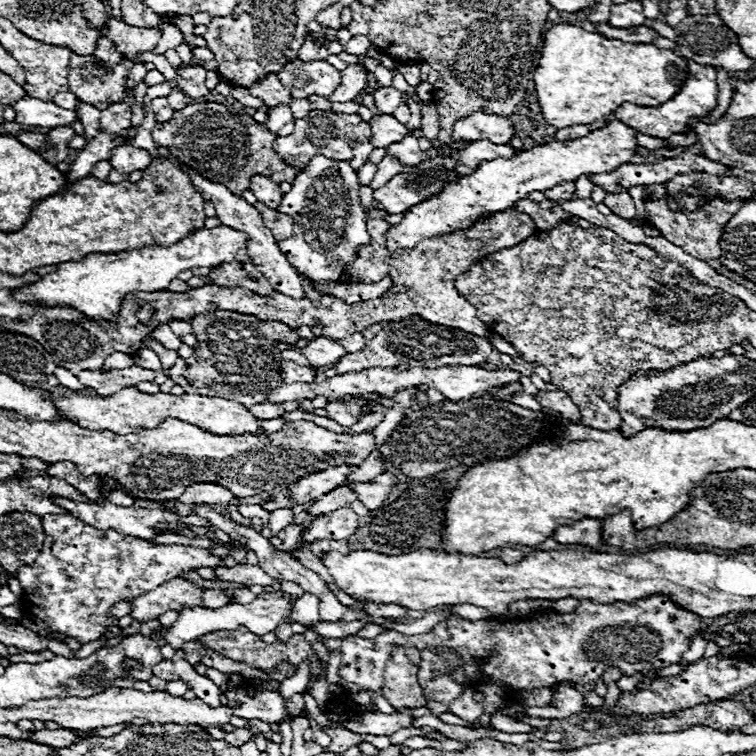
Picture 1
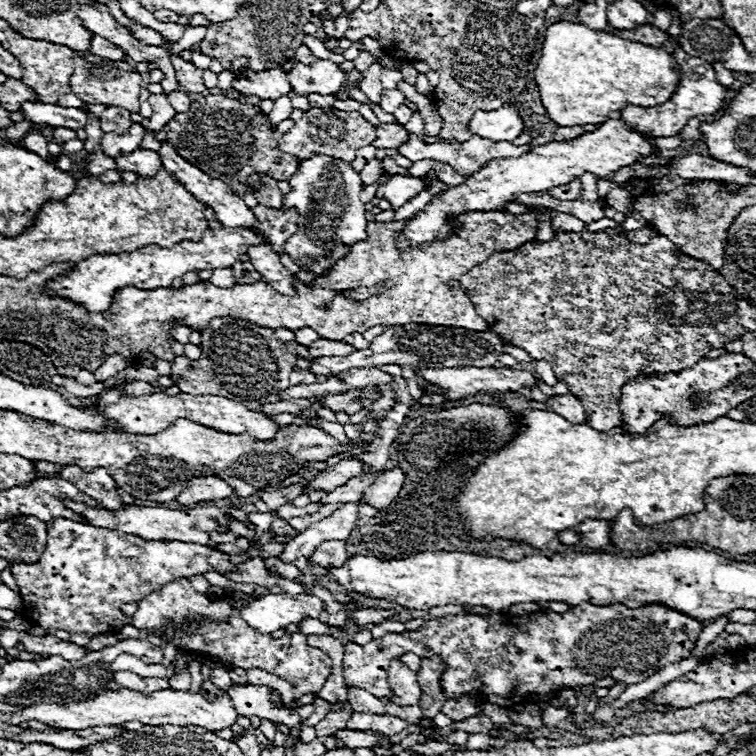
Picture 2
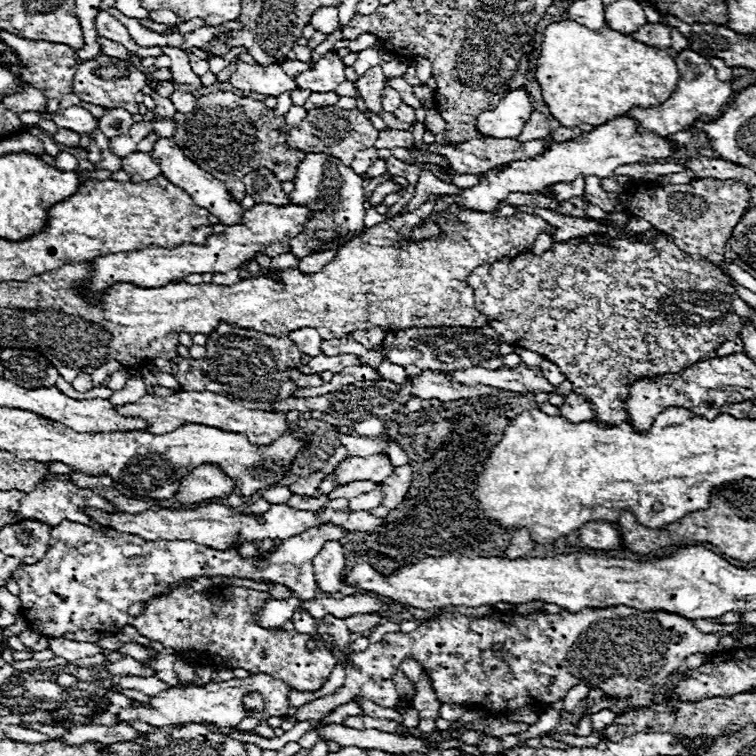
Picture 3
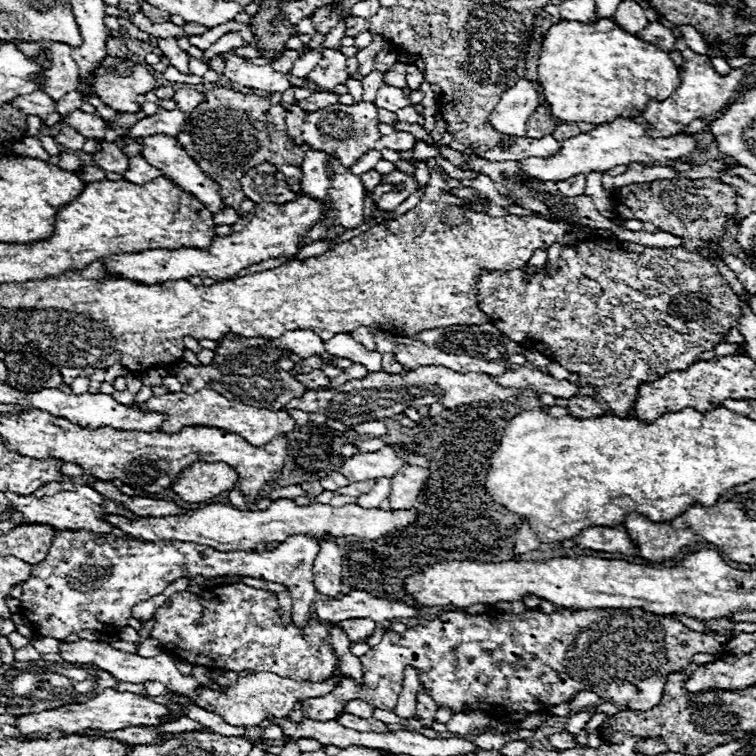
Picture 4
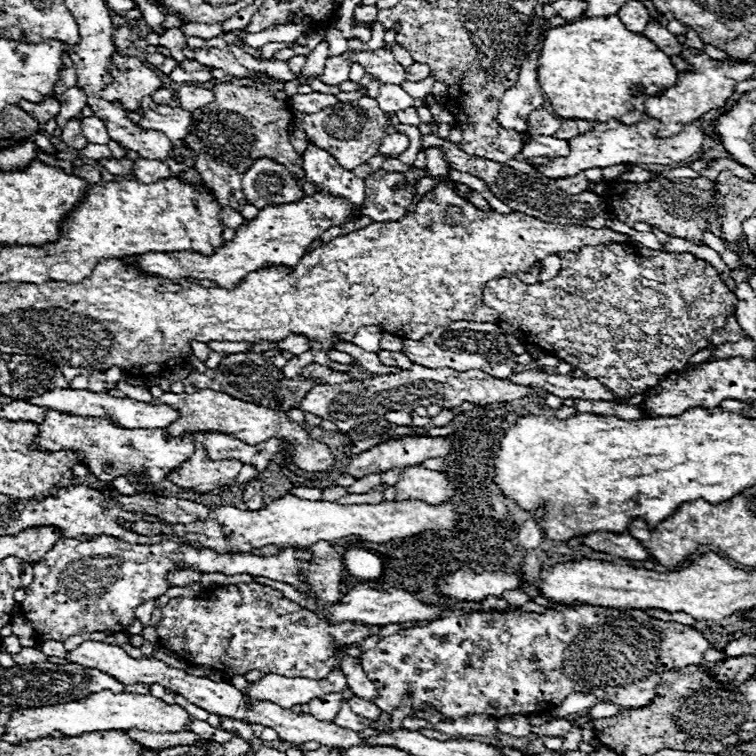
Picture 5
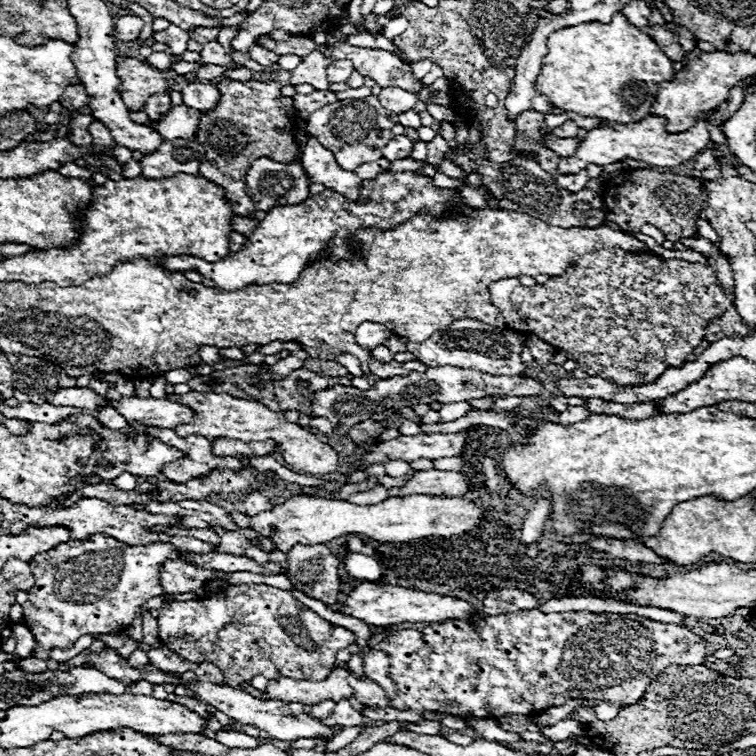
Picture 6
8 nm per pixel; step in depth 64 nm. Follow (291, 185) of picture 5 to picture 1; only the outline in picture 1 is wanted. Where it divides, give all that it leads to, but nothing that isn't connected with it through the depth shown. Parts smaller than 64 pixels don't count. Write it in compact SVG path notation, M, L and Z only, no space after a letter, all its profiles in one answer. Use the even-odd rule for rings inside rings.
M252 176L250 178L250 190L268 208L274 208L276 210L280 206L282 192L280 192L278 184L274 180L270 180L268 176Z

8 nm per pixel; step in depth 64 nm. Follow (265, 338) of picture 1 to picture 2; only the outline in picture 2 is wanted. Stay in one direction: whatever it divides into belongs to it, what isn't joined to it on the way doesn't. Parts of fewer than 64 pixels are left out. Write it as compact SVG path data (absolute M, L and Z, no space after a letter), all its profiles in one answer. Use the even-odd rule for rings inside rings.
M214 318L210 328L200 334L200 348L204 354L198 360L178 356L172 362L170 376L182 392L218 392L220 396L230 396L248 408L258 408L262 404L278 402L280 392L290 388L288 374L298 362L294 332L274 332L244 320ZM282 342L290 342L290 348L278 348Z

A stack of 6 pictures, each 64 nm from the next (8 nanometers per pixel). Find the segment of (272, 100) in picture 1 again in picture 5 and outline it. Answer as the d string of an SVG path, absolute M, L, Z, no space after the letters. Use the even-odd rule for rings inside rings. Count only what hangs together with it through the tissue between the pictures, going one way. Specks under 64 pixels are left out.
M186 46L183 53L186 59L194 59L194 54L196 54L196 60L198 60L202 66L226 70L226 72L228 72L230 76L234 76L234 78L252 78L252 74L256 74L256 72L250 72L250 70L246 70L244 66L240 66L240 64L236 62L236 58L234 58L228 50L224 50L224 48L204 46L204 48L193 52Z

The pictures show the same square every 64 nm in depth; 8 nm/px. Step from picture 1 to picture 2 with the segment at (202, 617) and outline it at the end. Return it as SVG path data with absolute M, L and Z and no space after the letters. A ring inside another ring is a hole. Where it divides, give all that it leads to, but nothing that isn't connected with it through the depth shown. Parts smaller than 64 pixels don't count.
M266 594L254 604L244 608L242 618L258 632L274 632L288 624L298 624L300 618L318 618L326 604L316 596L290 596L290 594Z

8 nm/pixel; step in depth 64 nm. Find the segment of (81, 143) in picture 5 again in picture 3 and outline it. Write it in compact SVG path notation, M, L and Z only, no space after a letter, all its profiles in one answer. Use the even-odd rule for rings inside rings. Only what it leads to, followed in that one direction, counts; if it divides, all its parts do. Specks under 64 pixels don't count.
M60 128L54 136L52 136L58 144L64 144L68 148L78 148L80 146L80 134L74 132L74 130L68 130L68 128Z

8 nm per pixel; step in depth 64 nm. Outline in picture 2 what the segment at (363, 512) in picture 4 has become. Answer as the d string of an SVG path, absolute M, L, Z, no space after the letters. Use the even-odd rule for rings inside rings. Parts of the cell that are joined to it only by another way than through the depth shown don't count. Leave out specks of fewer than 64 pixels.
M66 500L66 506L82 516L98 528L110 528L116 532L126 532L134 536L142 536L144 540L182 540L196 544L210 544L210 532L228 532L230 520L224 516L224 510L216 506L198 506L188 510L168 510L168 508L146 508L146 506L130 506L126 510L98 510L72 500ZM274 510L274 512L272 512L270 532L272 532L274 536L290 536L290 534L294 534L296 530L290 526L290 522L288 522L288 520L282 520L282 518L276 514L276 510Z

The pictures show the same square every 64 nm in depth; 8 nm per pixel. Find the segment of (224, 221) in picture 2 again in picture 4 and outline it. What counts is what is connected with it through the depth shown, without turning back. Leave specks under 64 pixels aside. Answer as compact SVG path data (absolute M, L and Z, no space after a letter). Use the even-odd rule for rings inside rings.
M156 134L156 136L146 136L146 138L138 138L136 144L142 144L142 156L150 162L150 164L158 164L158 168L162 168L166 172L166 178L174 180L180 188L186 188L190 194L198 196L204 204L208 204L208 208L216 214L218 210L224 208L222 200L220 200L220 186L214 184L214 180L210 180L196 164L194 160L190 160L190 156L186 154L186 150L178 144L176 138L170 138L166 134Z

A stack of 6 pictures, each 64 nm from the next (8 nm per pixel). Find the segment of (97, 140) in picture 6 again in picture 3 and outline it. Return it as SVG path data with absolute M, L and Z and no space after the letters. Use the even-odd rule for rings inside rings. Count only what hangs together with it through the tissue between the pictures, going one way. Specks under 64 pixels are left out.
M70 106L66 110L60 108L52 122L58 128L70 128L78 134L92 134L98 128L98 118L94 118L88 110L84 110L80 106Z

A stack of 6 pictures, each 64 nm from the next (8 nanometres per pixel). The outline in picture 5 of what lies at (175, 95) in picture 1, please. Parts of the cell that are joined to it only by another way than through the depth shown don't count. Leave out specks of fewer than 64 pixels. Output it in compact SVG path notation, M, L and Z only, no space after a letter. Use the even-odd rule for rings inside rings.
M184 84L176 94L180 98L180 106L186 108L186 110L202 108L202 106L206 106L206 104L210 104L214 100L214 92L212 90L196 88L196 86L190 86L190 84Z

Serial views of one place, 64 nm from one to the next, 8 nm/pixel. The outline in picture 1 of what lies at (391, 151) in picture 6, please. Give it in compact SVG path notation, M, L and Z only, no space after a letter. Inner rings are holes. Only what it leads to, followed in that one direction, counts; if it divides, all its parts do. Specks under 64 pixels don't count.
M390 114L374 116L370 120L370 128L374 128L374 140L372 140L372 146L374 148L386 148L386 146L390 146L394 142L400 142L408 134L406 126L400 124Z

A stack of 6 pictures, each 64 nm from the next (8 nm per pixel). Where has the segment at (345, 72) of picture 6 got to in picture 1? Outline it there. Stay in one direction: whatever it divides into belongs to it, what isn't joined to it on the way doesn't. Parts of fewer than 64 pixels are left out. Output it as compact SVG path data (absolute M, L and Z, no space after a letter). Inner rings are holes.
M298 58L286 64L278 76L282 78L282 84L290 88L294 98L308 98L312 94L330 96L342 80L340 70L336 70L326 60L302 62Z

